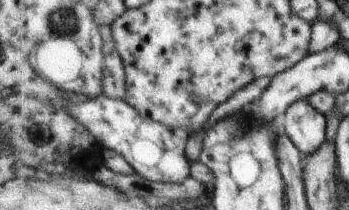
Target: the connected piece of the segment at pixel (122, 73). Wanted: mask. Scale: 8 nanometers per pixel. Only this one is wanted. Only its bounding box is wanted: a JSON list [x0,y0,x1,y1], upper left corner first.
[102,25,128,100]

